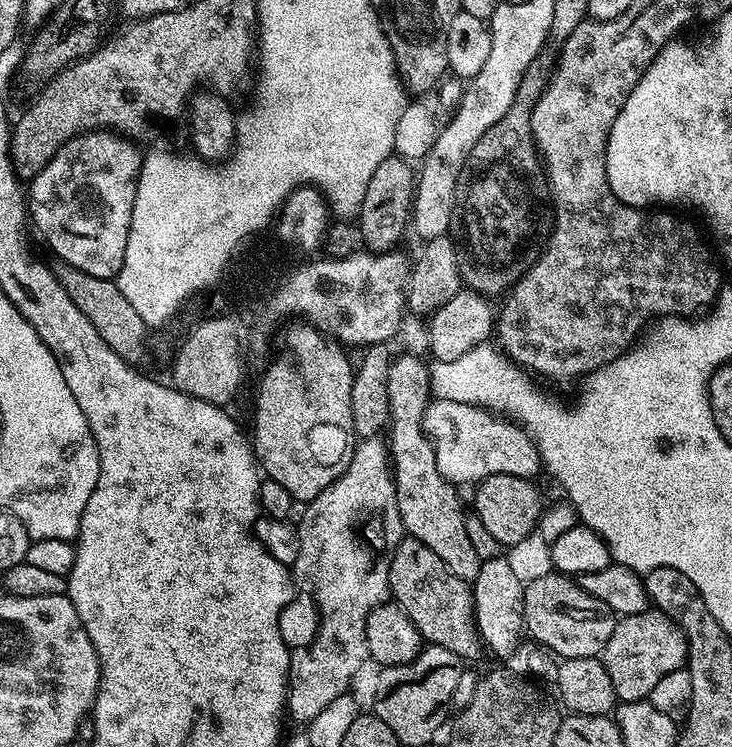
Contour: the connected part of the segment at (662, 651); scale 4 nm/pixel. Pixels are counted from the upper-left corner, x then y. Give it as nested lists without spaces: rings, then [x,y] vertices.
[[[649,610],[617,619],[602,659],[606,674],[610,674],[617,701],[646,700],[661,678],[687,665],[688,643],[682,629],[665,612]]]

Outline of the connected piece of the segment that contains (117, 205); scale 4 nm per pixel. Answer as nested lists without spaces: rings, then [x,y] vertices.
[[[85,130],[54,154],[54,158],[38,173],[26,192],[26,208],[30,220],[36,223],[46,243],[52,247],[52,256],[70,266],[106,280],[117,279],[125,271],[126,238],[130,234],[130,218],[136,197],[136,183],[140,177],[141,149],[136,149],[131,139],[112,130]]]

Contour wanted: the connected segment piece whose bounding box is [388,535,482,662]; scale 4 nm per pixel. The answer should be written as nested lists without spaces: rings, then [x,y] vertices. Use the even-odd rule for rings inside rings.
[[[409,535],[401,539],[390,562],[388,591],[394,603],[420,631],[421,641],[442,646],[458,654],[464,662],[479,658],[482,641],[469,581],[449,570],[430,546],[422,546],[422,542]]]

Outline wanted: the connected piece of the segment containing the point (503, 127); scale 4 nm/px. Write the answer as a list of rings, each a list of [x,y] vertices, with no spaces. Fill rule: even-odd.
[[[521,86],[508,113],[478,138],[460,170],[450,232],[458,249],[461,281],[485,298],[503,297],[532,267],[533,258],[542,251],[540,232],[547,233],[554,220],[543,204],[550,189],[532,135],[532,108],[537,99],[537,92]]]

